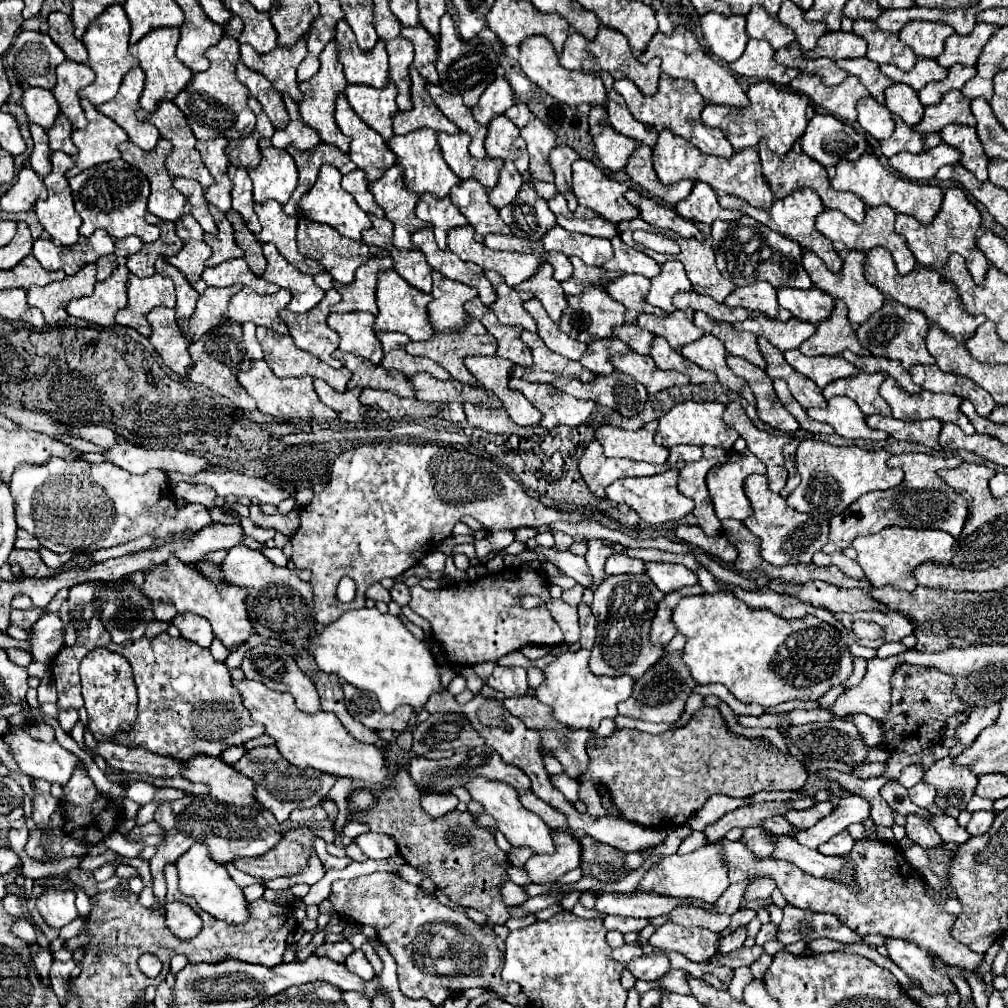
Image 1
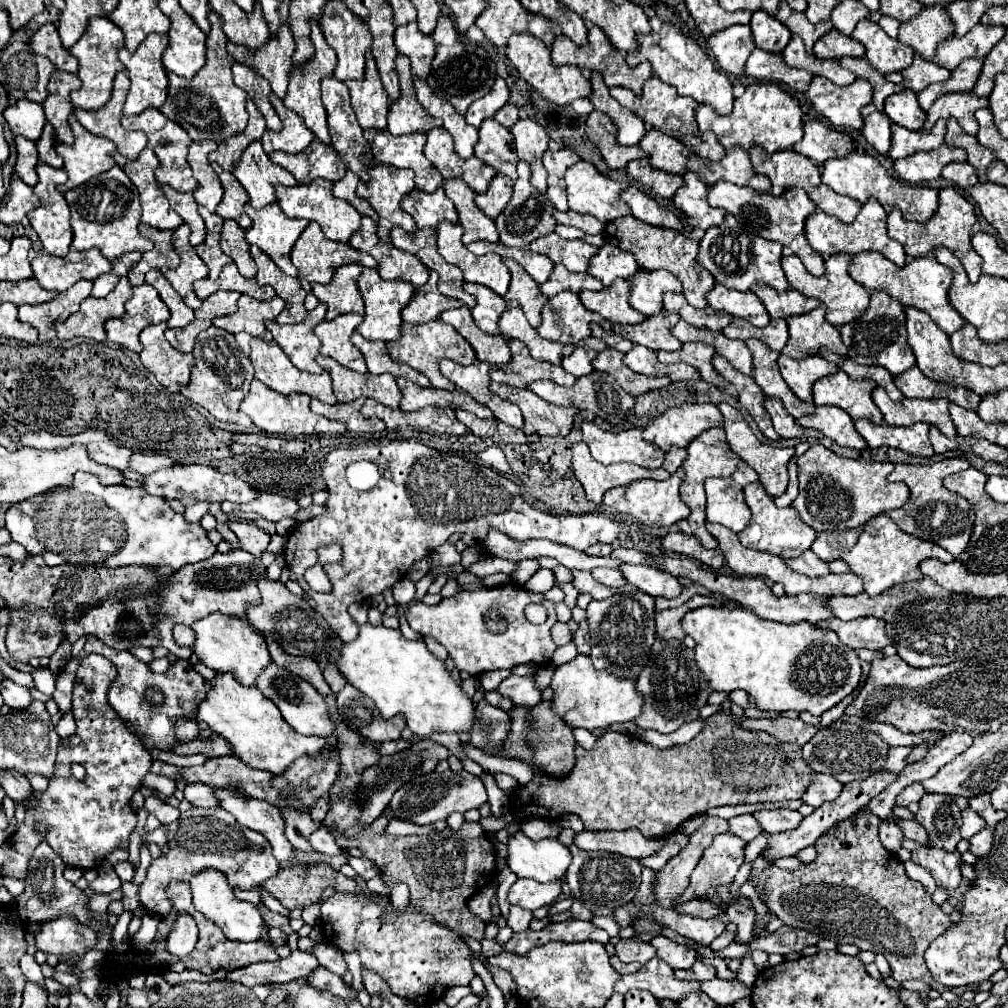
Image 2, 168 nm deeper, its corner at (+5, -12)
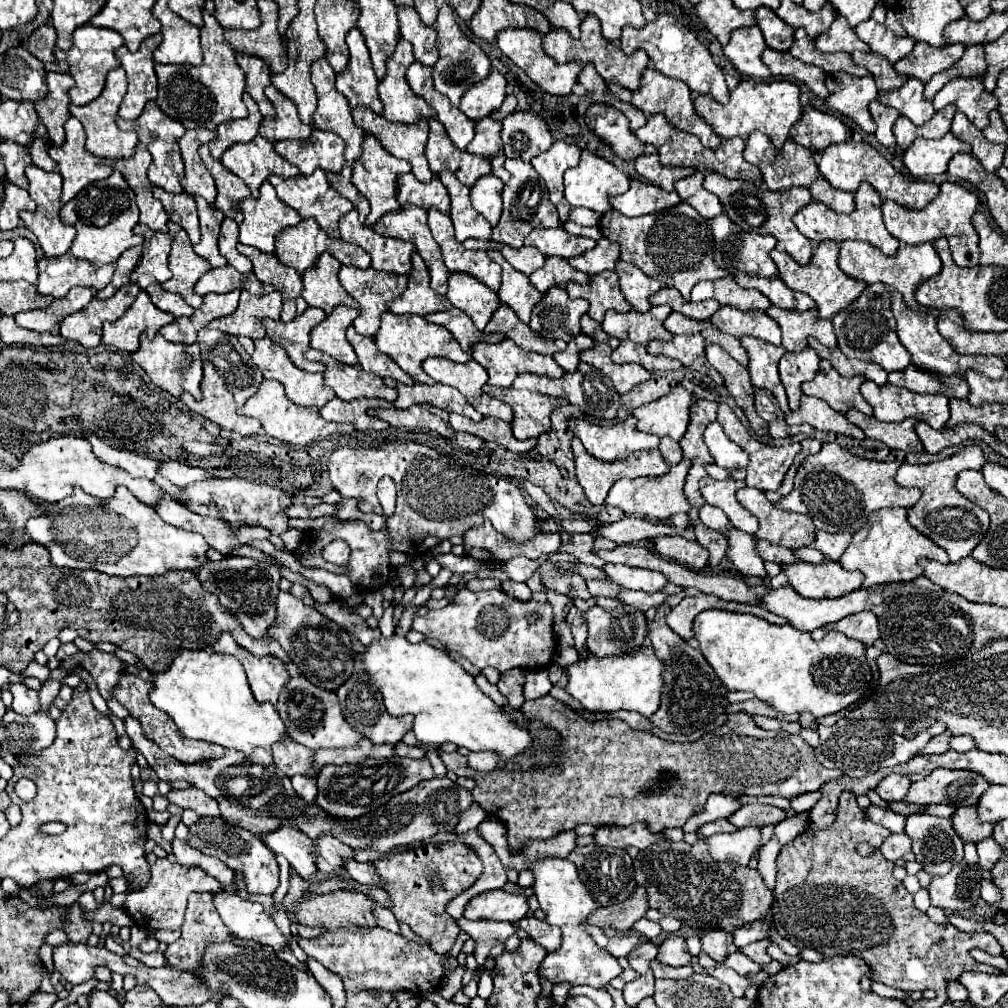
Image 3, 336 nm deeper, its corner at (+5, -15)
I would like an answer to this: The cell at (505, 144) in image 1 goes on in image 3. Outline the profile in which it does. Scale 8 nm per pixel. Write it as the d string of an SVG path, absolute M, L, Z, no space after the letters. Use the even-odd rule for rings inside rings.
M482 117L476 121L476 135L472 143L466 147L466 151L484 157L492 165L492 175L500 181L510 179L510 173L504 169L504 151L502 151L502 139L500 139L500 123L492 117Z

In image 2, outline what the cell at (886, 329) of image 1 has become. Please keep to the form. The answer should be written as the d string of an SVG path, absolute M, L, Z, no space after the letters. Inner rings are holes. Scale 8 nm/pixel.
M870 292L870 294L872 298L866 316L840 328L844 346L848 348L848 356L854 362L866 366L882 366L888 368L894 376L898 376L908 368L916 366L912 348L906 342L906 312L896 300L890 300L886 292Z

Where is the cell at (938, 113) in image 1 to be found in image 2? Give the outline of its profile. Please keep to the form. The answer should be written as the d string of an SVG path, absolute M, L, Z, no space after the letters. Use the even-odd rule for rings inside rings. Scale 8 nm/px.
M954 92L954 94L944 94L940 96L930 110L926 112L926 122L922 132L930 132L932 126L936 124L936 120L940 118L956 118L956 122L960 124L960 128L970 134L976 136L978 132L978 124L974 120L974 112L976 108L986 108L988 100L978 100L976 96L972 96L972 92Z

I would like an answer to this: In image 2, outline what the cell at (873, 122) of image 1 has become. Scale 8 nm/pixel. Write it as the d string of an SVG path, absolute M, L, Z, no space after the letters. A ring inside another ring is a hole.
M872 104L866 106L862 110L862 118L864 118L864 126L862 126L862 136L866 138L866 142L870 142L874 146L874 150L878 154L886 154L890 148L890 118L884 112L878 112Z

